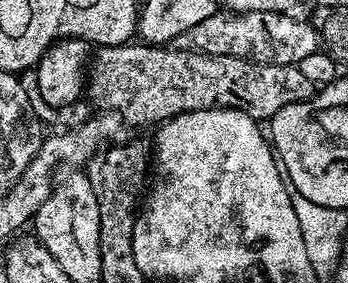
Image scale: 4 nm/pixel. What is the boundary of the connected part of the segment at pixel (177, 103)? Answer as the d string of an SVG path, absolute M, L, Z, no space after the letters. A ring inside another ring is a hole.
M142 42L100 47L96 56L94 53L85 76L86 99L91 99L95 110L118 113L128 125L159 126L182 112L196 112L216 106L236 108L257 122L267 122L277 114L277 110L310 100L317 91L317 85L309 82L309 78L305 78L305 74L301 74L294 64L256 64L253 60L242 60L236 56L209 56L196 50L182 52L175 47L179 46L150 46Z

